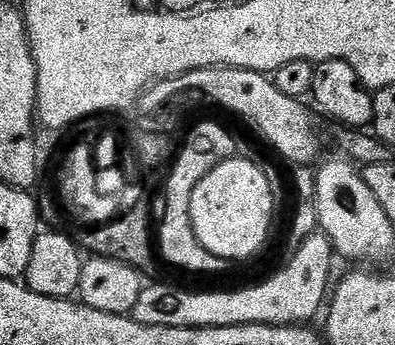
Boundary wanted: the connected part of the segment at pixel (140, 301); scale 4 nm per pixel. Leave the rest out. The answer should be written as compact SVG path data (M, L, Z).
M314 234L294 251L295 257L276 276L252 288L239 288L236 292L186 292L183 288L170 288L167 284L144 287L141 298L137 298L137 306L133 306L129 315L141 326L166 328L224 328L242 324L306 325L311 322L307 320L313 319L318 312L320 315L328 299L329 285L332 283L333 249L326 236Z

